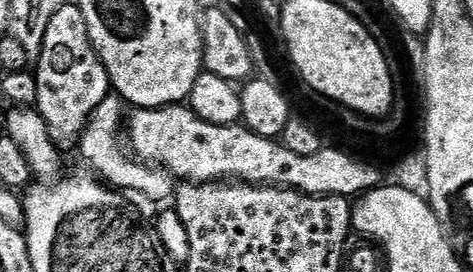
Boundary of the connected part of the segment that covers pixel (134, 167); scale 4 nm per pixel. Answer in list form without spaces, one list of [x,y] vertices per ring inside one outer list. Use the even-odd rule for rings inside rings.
[[[117,95],[106,97],[104,103],[100,103],[100,107],[96,107],[96,111],[91,115],[90,122],[86,124],[86,129],[82,133],[80,150],[82,149],[83,159],[99,173],[97,176],[107,186],[113,187],[115,190],[123,189],[126,193],[139,193],[140,196],[147,197],[150,201],[166,201],[169,197],[171,200],[176,189],[175,178],[165,172],[155,171],[137,159],[131,159],[129,156],[126,158],[118,150],[118,132],[121,129],[123,132],[124,129],[122,108],[124,108],[124,102]],[[153,171],[158,173],[153,173]]]

